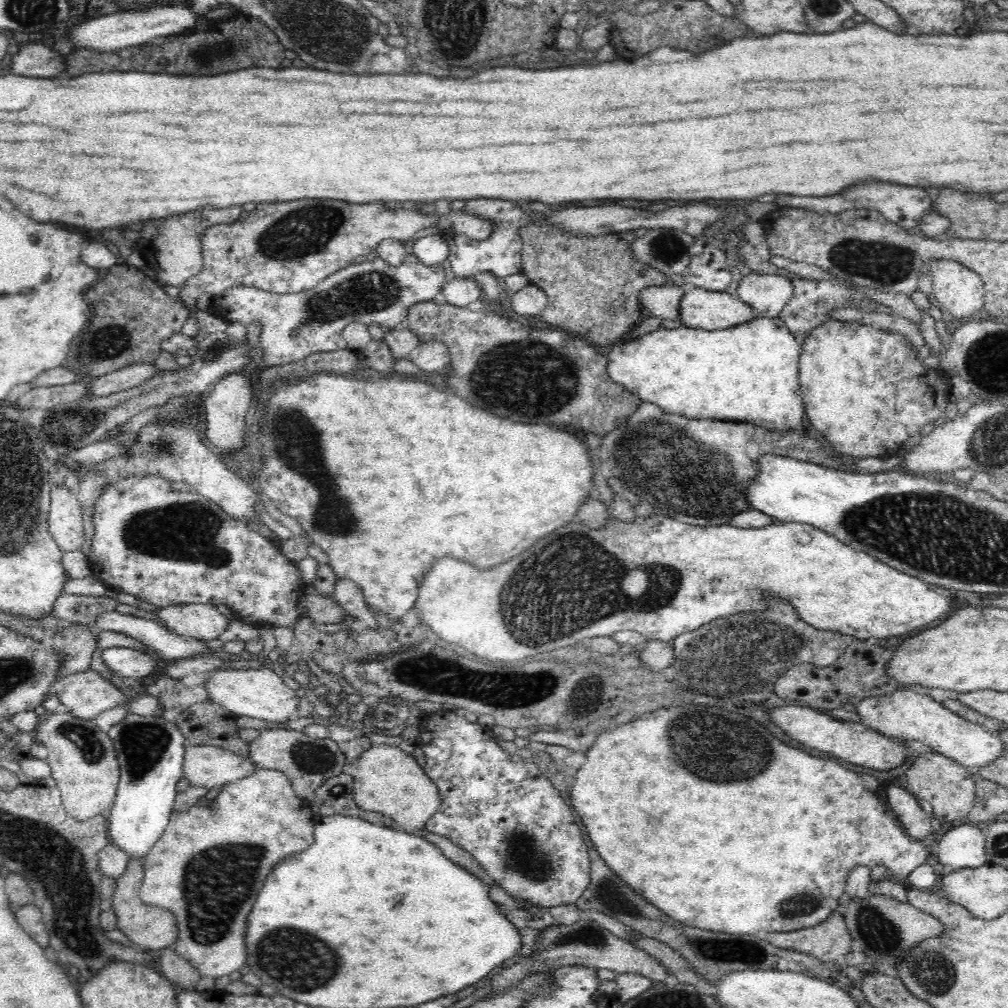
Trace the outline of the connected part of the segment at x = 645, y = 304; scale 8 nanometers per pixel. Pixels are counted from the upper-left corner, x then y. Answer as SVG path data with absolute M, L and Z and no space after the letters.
M668 283L645 288L640 293L643 314L661 320L677 320L682 296L684 291L681 287Z

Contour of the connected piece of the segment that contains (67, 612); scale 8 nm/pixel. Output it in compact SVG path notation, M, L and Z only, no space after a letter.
M62 592L54 602L52 610L44 615L56 616L64 627L67 623L82 623L94 633L94 636L98 636L101 629L96 627L97 618L101 614L114 610L118 604L119 602L110 597Z

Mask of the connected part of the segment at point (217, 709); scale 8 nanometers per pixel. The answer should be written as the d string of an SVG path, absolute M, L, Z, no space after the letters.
M210 700L189 706L175 721L187 744L222 747L246 758L248 743L238 737L236 718L236 714Z

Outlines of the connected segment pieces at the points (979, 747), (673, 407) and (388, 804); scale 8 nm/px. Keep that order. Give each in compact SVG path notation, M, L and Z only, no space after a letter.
M898 688L889 695L863 698L856 707L861 722L867 727L890 739L921 742L932 751L975 770L1000 758L1006 750L1006 742L997 733L961 718L931 697L908 688Z
M758 317L754 318L753 321L744 322L742 325L732 326L723 330L702 330L689 327L674 328L674 330L658 329L642 336L642 338L636 338L631 342L622 344L622 346L614 347L614 350L608 355L609 364L607 371L611 381L621 385L623 389L629 391L632 395L636 394L636 397L642 401L658 404L662 410L670 410L670 414L682 414L682 416L691 419L722 418L722 420L734 420L734 422L754 422L756 426L768 422L768 424L764 424L764 429L781 433L781 430L796 430L805 422L805 418L802 418L802 416L805 416L805 410L799 382L799 363L802 352L803 346L796 342L796 338L790 333L787 325L782 320L778 317Z
M369 745L366 752L360 755L353 773L353 798L359 808L369 812L381 813L390 817L394 822L393 828L407 833L419 833L436 812L438 812L441 799L438 787L430 780L417 763L415 757L402 751L400 747L383 745Z

